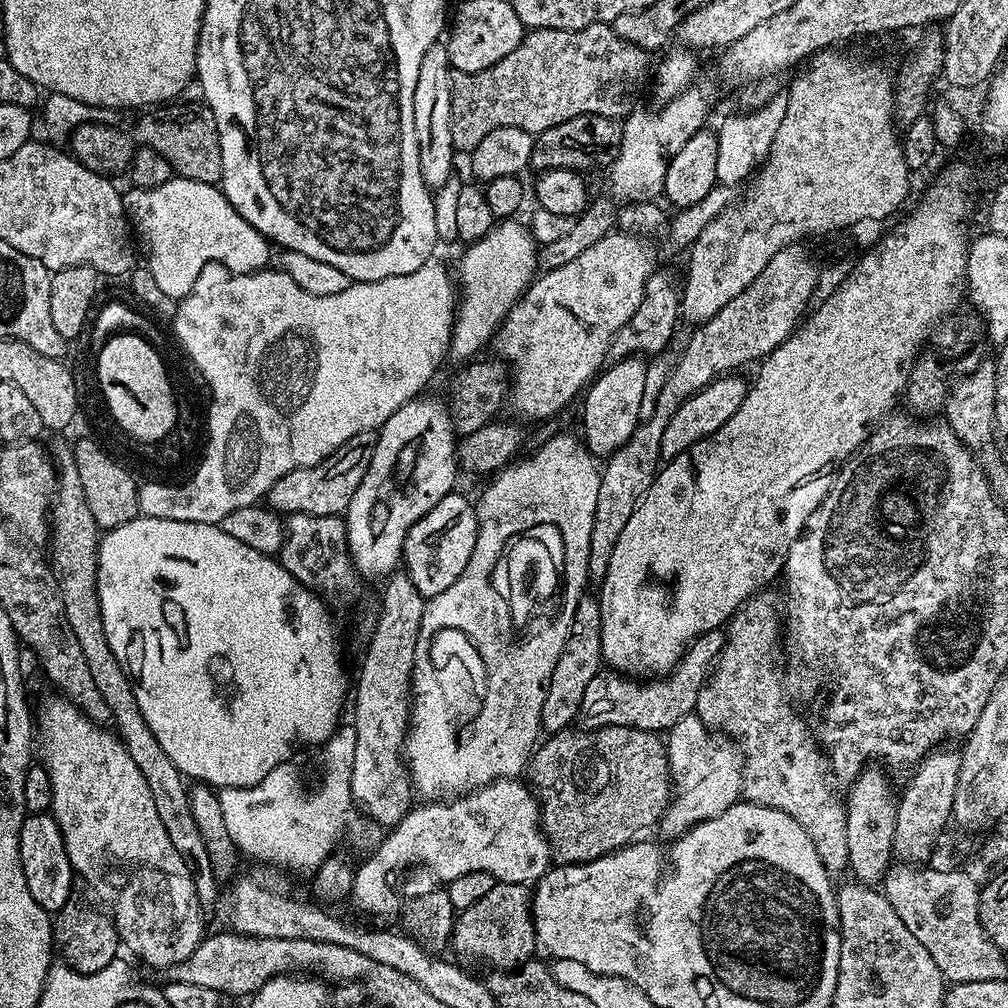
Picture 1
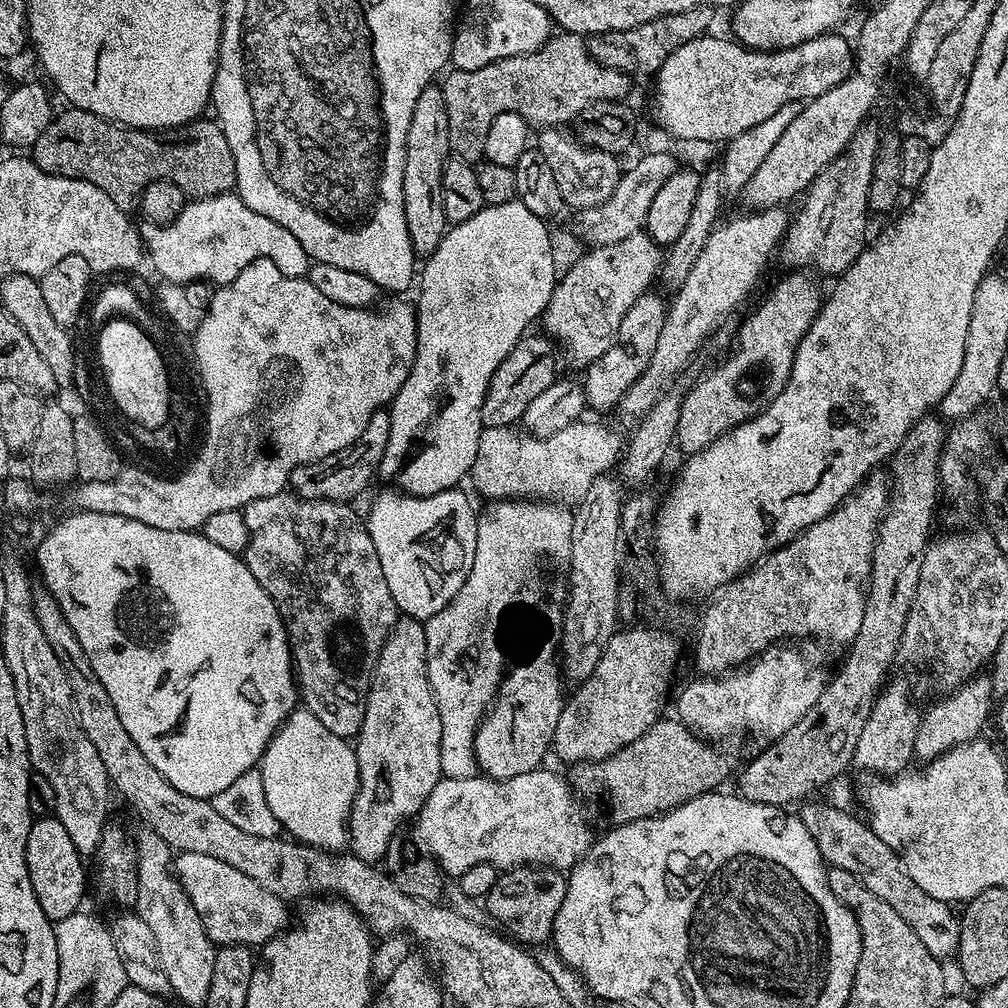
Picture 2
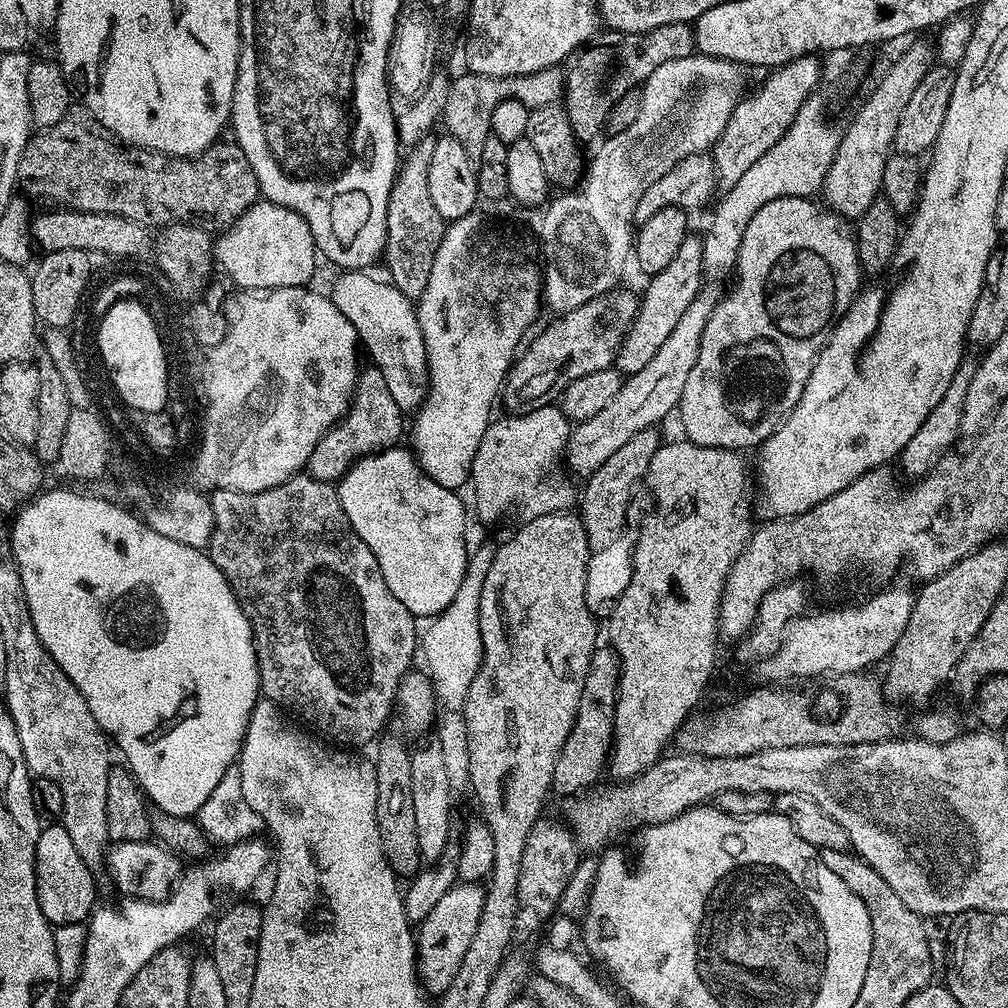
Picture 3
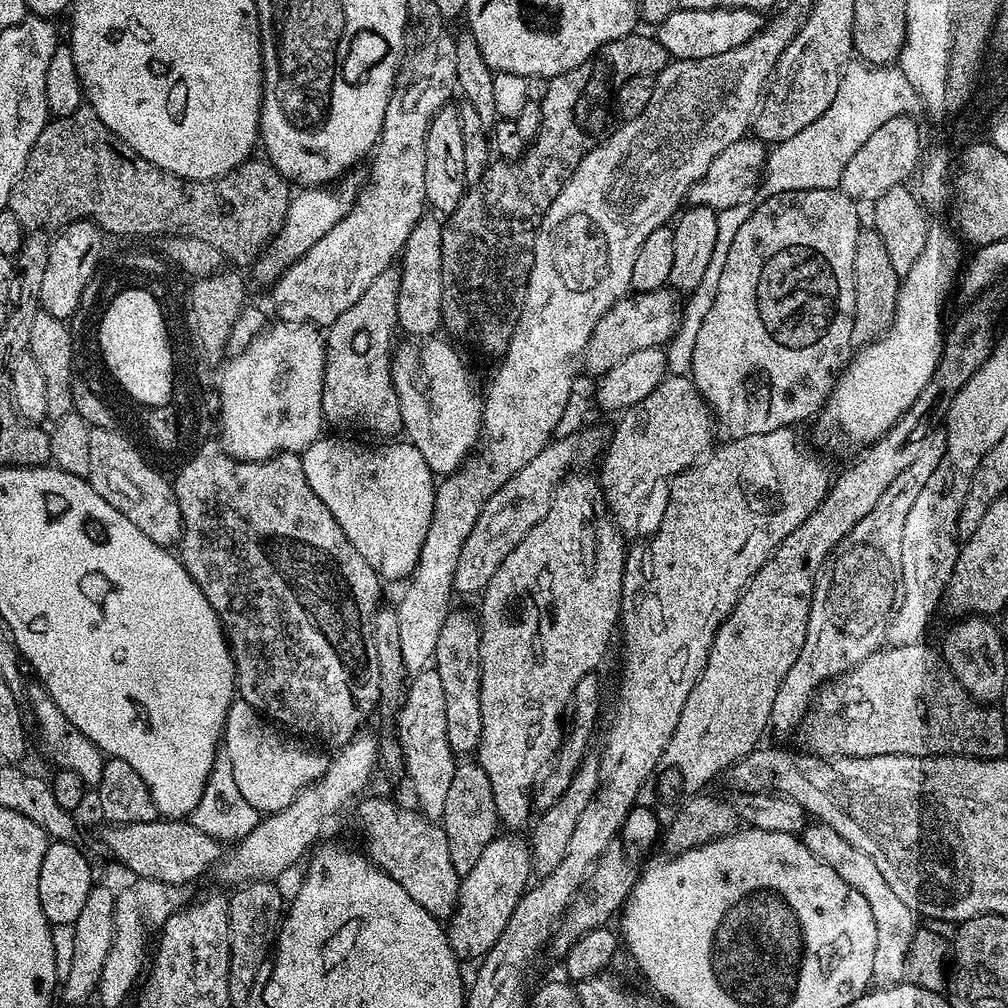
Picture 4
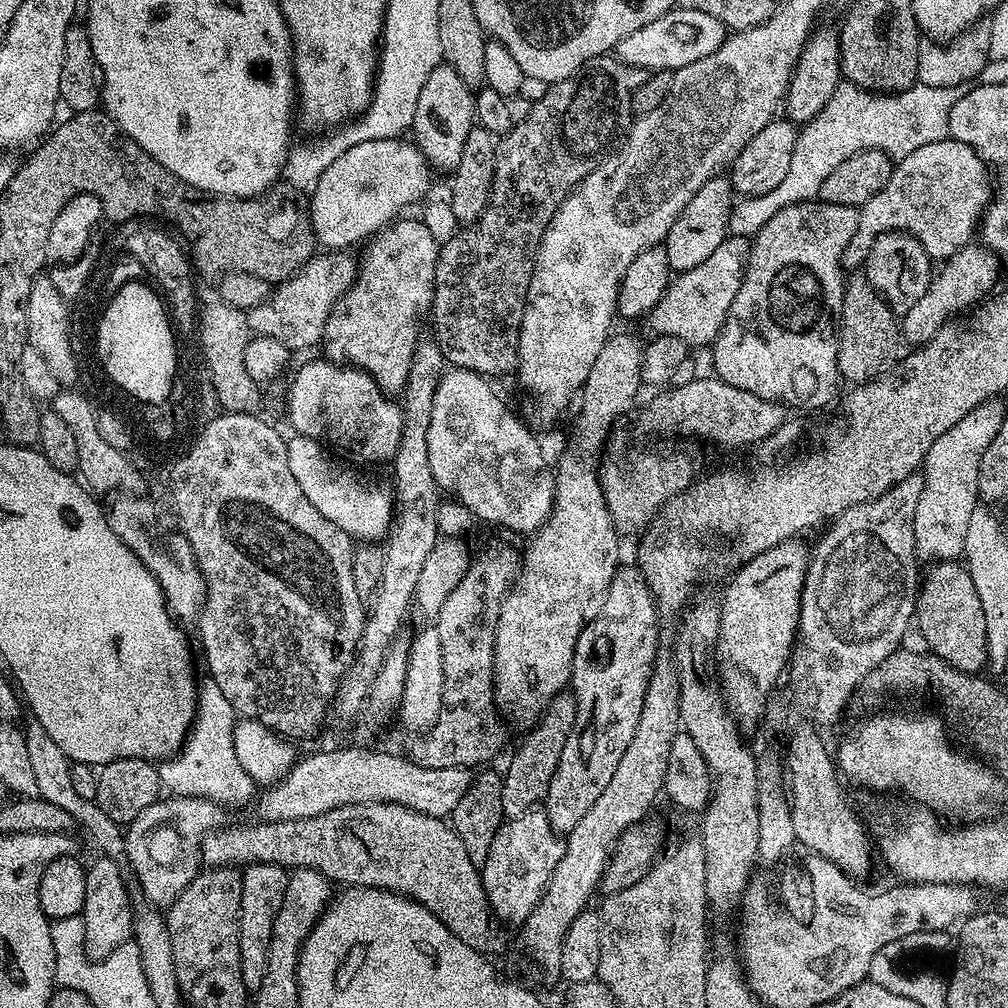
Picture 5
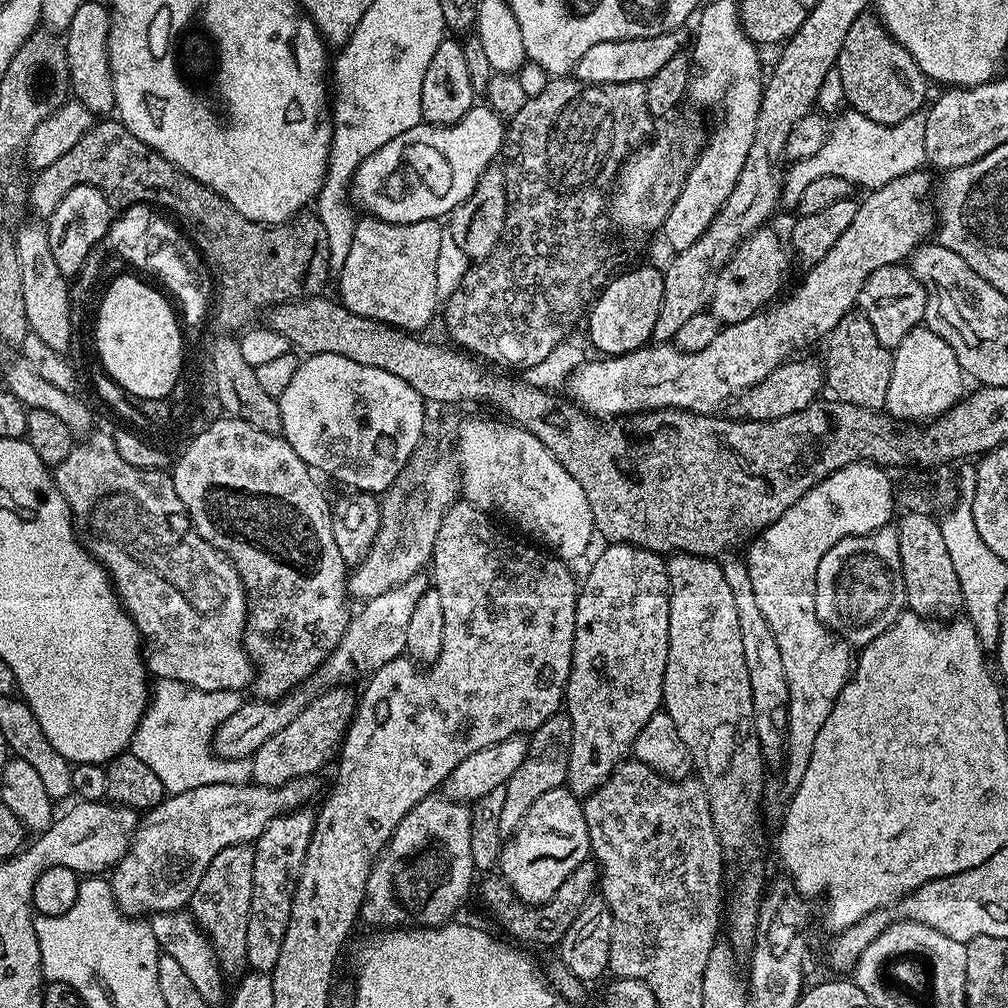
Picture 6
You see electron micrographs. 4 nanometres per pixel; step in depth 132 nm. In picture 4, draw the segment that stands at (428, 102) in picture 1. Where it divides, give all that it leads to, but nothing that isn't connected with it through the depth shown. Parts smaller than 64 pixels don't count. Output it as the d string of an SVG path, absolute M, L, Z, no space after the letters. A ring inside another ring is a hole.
M426 214L410 230L410 238L406 238L406 246L401 250L398 257L398 267L400 270L400 285L398 286L398 306L396 307L396 323L401 333L405 332L405 337L424 336L432 338L437 335L436 331L441 331L444 315L440 307L442 306L442 224L435 215Z

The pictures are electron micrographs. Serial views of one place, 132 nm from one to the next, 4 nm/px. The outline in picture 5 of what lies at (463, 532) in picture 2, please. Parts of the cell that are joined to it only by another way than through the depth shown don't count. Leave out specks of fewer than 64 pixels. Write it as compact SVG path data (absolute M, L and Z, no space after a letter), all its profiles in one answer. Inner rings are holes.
M292 434L287 437L286 459L290 461L302 494L318 506L318 511L346 535L360 542L380 542L387 537L394 519L394 492L368 476L359 476L352 468L343 468L321 441L314 437Z

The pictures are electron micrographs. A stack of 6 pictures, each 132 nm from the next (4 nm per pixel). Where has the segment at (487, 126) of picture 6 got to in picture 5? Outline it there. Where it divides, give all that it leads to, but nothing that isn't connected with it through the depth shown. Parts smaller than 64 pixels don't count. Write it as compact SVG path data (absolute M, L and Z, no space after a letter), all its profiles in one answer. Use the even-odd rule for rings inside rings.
M407 139L371 140L350 146L342 158L334 158L334 162L326 166L318 178L318 186L310 194L310 215L317 241L328 250L348 250L351 249L351 244L356 244L359 240L367 241L381 228L393 223L403 213L400 212L403 208L410 207L415 200L420 200L427 194L428 187L432 184L432 175L434 172L428 159L420 153L415 143Z

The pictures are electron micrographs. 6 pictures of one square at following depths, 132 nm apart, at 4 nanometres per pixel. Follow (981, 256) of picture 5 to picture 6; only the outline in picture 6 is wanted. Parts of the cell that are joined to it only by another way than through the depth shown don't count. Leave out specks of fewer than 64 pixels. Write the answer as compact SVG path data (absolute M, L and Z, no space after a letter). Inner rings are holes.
M921 324L910 330L893 351L890 387L885 411L901 422L928 422L943 416L966 394L966 377L957 355L943 338Z

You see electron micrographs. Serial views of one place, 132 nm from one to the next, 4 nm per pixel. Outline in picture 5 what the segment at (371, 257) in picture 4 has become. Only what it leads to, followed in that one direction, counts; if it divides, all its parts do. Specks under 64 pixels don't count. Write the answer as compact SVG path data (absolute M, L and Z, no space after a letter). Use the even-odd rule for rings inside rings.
M328 250L323 254L311 256L289 280L275 285L263 304L248 312L248 326L254 326L254 334L258 331L256 322L270 322L272 338L278 338L290 350L312 348L315 344L317 347L323 341L326 318L330 318L338 298L355 282L358 271L357 257L348 256L352 254L347 251Z

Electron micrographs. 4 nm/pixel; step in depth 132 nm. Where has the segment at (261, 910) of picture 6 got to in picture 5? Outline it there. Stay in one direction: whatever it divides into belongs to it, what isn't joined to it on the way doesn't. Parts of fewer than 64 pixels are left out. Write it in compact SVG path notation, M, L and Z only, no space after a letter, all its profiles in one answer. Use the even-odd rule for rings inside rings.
M249 864L243 869L238 950L242 958L242 982L246 982L249 994L255 994L258 986L262 986L270 938L274 930L274 918L278 918L278 910L282 910L282 898L286 898L289 875L289 869L280 868L276 864Z

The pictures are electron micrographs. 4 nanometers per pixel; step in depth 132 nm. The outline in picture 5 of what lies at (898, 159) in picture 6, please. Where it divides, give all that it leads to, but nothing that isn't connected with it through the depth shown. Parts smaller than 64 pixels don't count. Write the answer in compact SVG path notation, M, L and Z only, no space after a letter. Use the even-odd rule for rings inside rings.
M841 82L834 90L834 94L830 94L830 102L826 102L826 106L822 106L820 113L797 131L794 154L790 158L790 171L786 174L786 178L782 178L782 183L774 186L774 190L770 190L770 194L740 198L733 203L728 223L729 233L734 236L754 237L758 234L758 230L762 230L762 226L766 226L766 222L770 222L770 218L774 218L774 214L778 214L778 210L803 200L817 199L822 182L826 182L828 175L834 171L834 166L846 162L846 158L858 154L862 150L878 148L890 158L899 158L914 150L919 150L922 146L930 146L930 142L945 139L948 136L950 110L954 110L954 102L958 102L958 98L966 98L968 89L968 84L939 87L926 86L917 82L911 84L904 92L885 94L883 92L867 92L857 84Z

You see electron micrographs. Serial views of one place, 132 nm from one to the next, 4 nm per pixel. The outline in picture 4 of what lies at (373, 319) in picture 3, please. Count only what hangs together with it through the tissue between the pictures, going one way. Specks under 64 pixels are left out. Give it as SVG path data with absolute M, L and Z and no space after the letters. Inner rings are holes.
M432 338L427 341L424 348L424 360L416 353L415 343L397 343L392 354L392 381L394 390L398 394L398 406L402 410L402 422L404 423L403 435L407 443L410 443L420 451L422 458L430 466L430 470L437 477L451 476L452 473L469 459L468 451L477 447L482 436L482 421L484 418L484 406L481 393L476 393L472 380L468 377L468 368L464 360L447 344L447 339Z

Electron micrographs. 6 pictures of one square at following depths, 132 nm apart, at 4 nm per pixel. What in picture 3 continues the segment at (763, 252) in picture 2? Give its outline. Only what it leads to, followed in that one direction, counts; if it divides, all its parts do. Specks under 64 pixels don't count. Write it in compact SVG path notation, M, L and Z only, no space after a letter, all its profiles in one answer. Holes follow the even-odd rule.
M701 294L690 302L690 308L678 326L674 326L670 338L662 342L658 354L642 366L642 370L631 373L625 379L624 385L614 394L614 398L594 418L579 421L571 429L568 444L564 448L563 459L568 462L568 468L577 472L580 478L587 478L614 454L614 450L626 446L634 434L647 428L656 428L659 420L675 413L680 407L682 390L686 386L686 378L690 378L690 370L694 370L694 362L698 362L698 350L702 346L702 330L706 330L706 322L710 318L713 308L716 307L717 297Z

